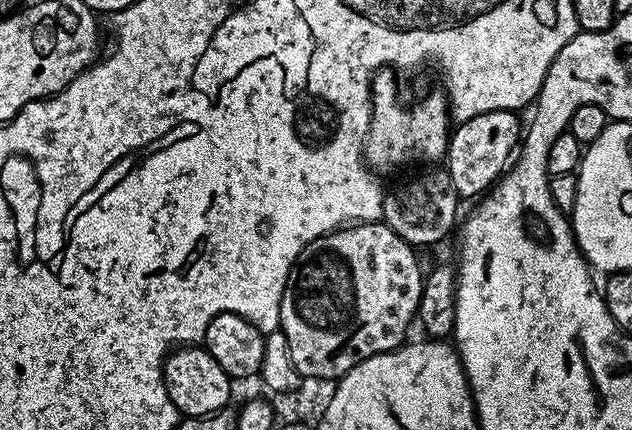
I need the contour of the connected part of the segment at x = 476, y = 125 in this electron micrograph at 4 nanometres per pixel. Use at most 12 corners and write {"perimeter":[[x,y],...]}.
{"perimeter":[[513,109],[452,128],[443,170],[458,200],[484,196],[523,139]]}

